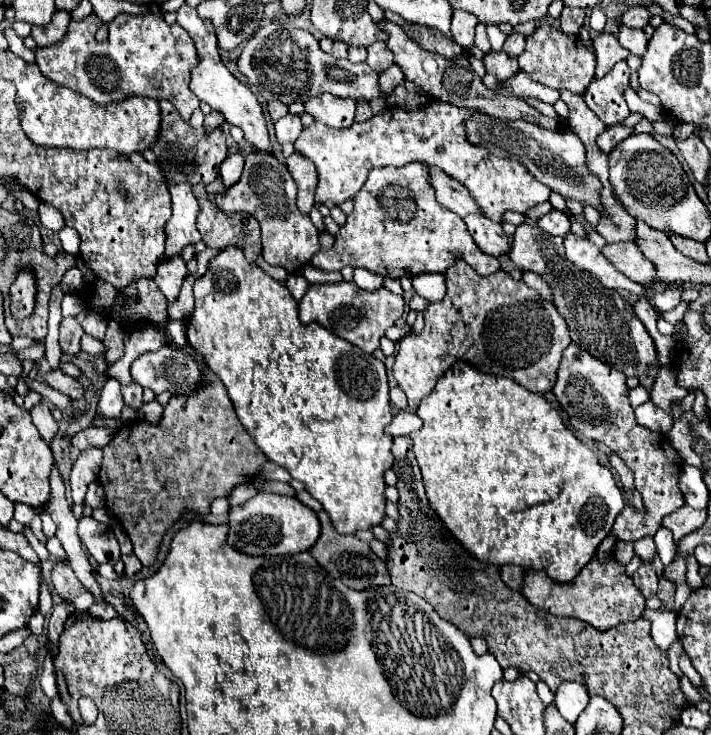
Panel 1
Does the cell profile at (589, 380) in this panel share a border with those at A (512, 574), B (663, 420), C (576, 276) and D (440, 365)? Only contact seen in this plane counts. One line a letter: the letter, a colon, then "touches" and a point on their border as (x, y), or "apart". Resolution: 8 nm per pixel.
A: apart
B: touches (644, 425)
C: touches (599, 359)
D: touches (559, 365)

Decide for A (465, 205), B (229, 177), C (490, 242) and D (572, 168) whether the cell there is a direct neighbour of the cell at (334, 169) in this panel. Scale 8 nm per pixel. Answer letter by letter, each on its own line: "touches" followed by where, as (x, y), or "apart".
A: touches (462, 183)
B: apart
C: touches (490, 219)
D: touches (503, 157)

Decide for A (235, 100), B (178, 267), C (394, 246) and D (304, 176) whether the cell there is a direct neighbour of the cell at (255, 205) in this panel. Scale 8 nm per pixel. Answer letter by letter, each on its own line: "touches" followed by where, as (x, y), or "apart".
A: touches (261, 151)
B: apart
C: touches (313, 255)
D: touches (296, 198)

